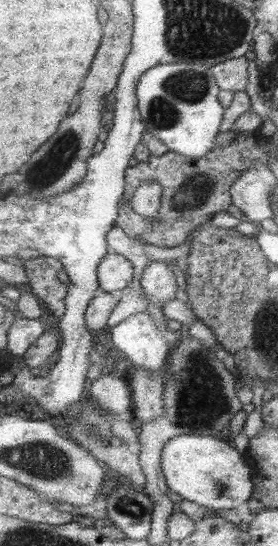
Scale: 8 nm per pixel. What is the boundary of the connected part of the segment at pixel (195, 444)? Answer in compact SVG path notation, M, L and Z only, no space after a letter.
M183 434L164 447L162 468L168 487L183 499L209 509L237 509L248 503L255 493L252 467L245 456L228 439L210 435Z

